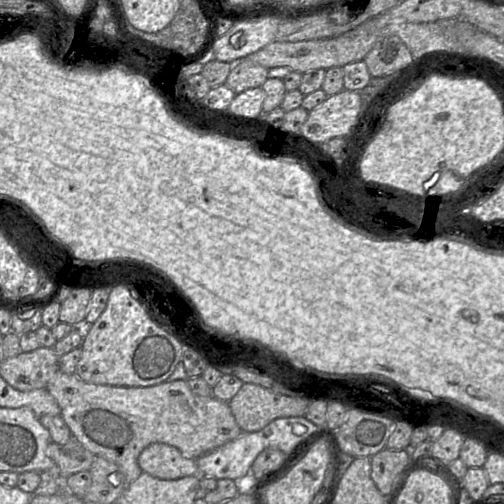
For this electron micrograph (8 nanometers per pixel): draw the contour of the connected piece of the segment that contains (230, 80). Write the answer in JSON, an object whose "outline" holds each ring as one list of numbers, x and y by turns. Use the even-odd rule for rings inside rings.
{"outline":[[244,58,231,64,231,70,225,84,235,94,239,94,247,89,261,87,268,79,268,70]]}

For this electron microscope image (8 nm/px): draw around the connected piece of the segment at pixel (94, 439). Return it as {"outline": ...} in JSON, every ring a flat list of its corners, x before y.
{"outline":[[58,370,46,389,57,401,61,416,73,437,95,456,115,463,125,477,126,486,142,474,138,457,151,443,168,444,177,448,184,457,197,459,234,440,242,432,228,402,214,396,201,397,194,394,186,380,165,381,148,387,118,387,87,383,75,374]]}

